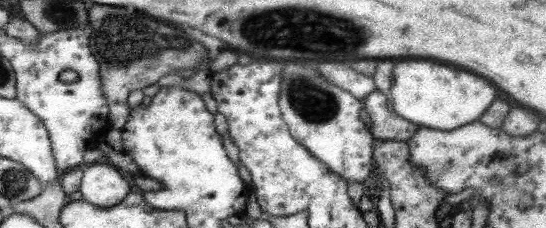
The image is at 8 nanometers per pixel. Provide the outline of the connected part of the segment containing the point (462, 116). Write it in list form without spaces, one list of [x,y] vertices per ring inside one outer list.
[[[401,61],[393,65],[389,99],[393,113],[409,123],[437,131],[453,131],[479,121],[479,117],[495,101],[495,89],[481,77],[449,69],[445,65],[429,61]]]

